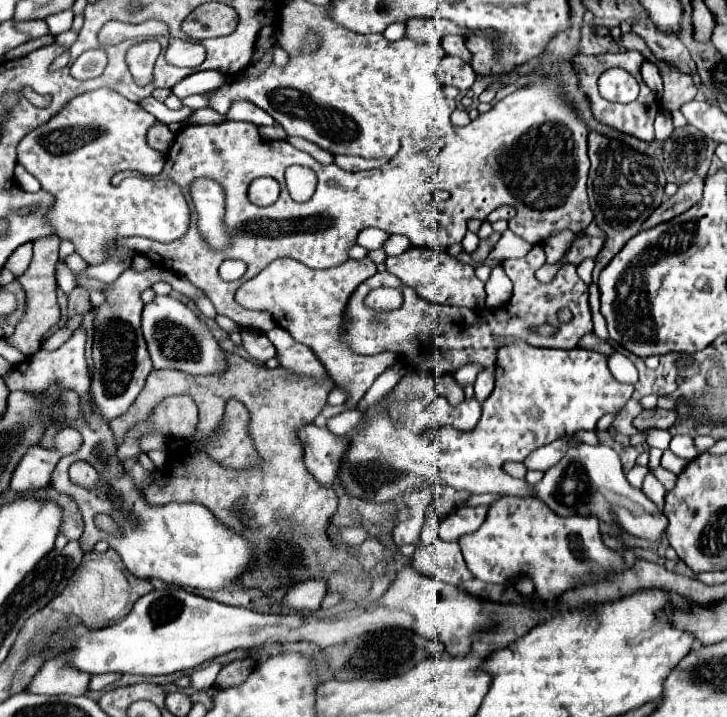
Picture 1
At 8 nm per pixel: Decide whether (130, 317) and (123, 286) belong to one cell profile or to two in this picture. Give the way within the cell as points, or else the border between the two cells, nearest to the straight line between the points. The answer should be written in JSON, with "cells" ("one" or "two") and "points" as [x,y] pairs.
{"cells":"one","points":[[121,304]]}

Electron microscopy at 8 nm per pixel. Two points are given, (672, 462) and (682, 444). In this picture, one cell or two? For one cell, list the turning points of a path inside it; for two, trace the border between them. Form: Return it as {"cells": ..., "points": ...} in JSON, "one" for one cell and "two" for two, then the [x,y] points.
{"cells":"two","points":[[669,448],[676,455],[678,455],[678,457],[683,457],[684,459],[689,460]]}

